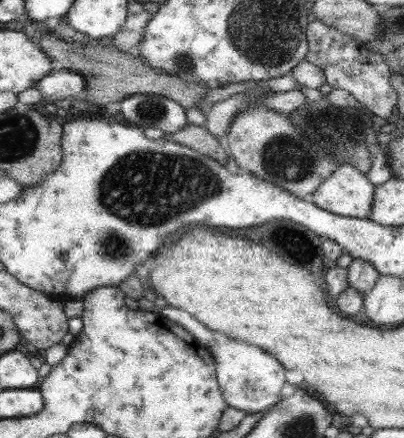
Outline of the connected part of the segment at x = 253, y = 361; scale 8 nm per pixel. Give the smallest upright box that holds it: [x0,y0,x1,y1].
[208,335,285,414]

